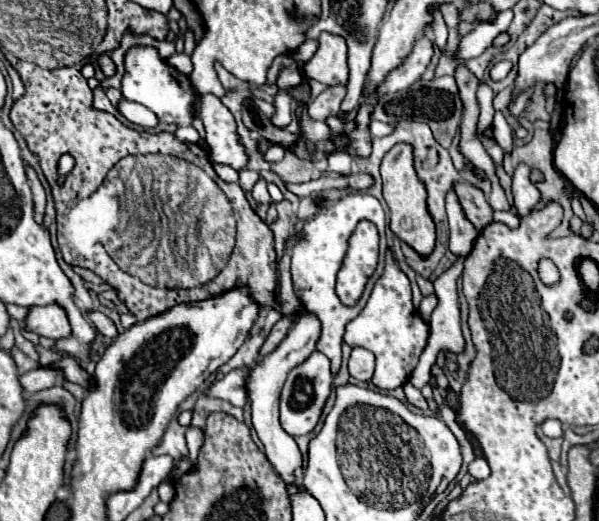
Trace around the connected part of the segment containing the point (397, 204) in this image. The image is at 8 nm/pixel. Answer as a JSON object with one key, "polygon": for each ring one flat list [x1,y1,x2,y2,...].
{"polygon":[[406,143,394,145,382,159,380,165,382,175,382,195,386,205,390,207,390,231,404,243,408,243,420,257,430,255,434,249,434,221,426,207,426,189,424,183,416,177,412,147]]}

